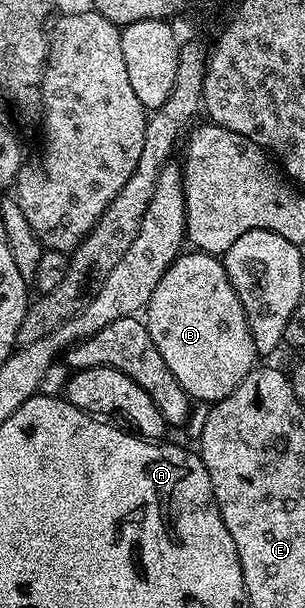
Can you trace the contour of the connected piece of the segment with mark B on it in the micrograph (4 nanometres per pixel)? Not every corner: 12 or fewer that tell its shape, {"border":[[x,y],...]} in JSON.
{"border":[[181,252],[146,306],[158,355],[215,403],[258,354],[219,256]]}

